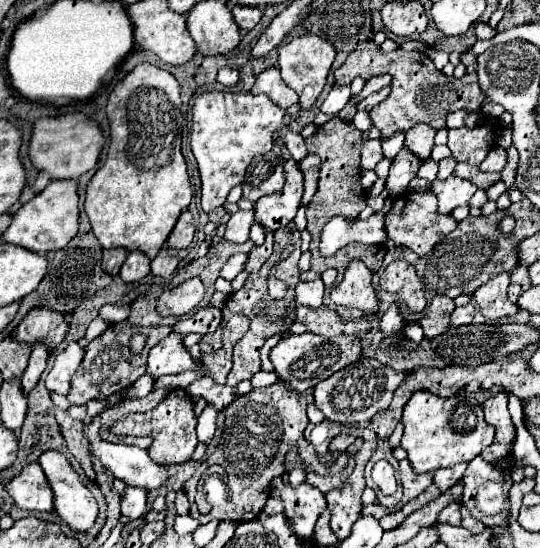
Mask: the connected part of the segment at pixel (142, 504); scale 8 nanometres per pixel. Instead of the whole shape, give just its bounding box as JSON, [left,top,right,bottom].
[121,488,147,520]

